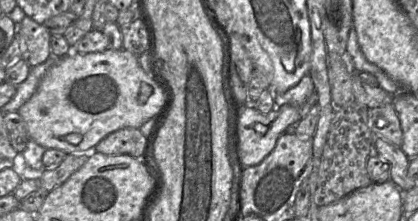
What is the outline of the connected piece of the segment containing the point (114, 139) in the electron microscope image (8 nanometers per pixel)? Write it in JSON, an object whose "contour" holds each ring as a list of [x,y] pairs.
{"contour":[[[126,127],[106,136],[94,150],[105,155],[127,154],[140,159],[145,141],[146,136],[138,128]]]}

